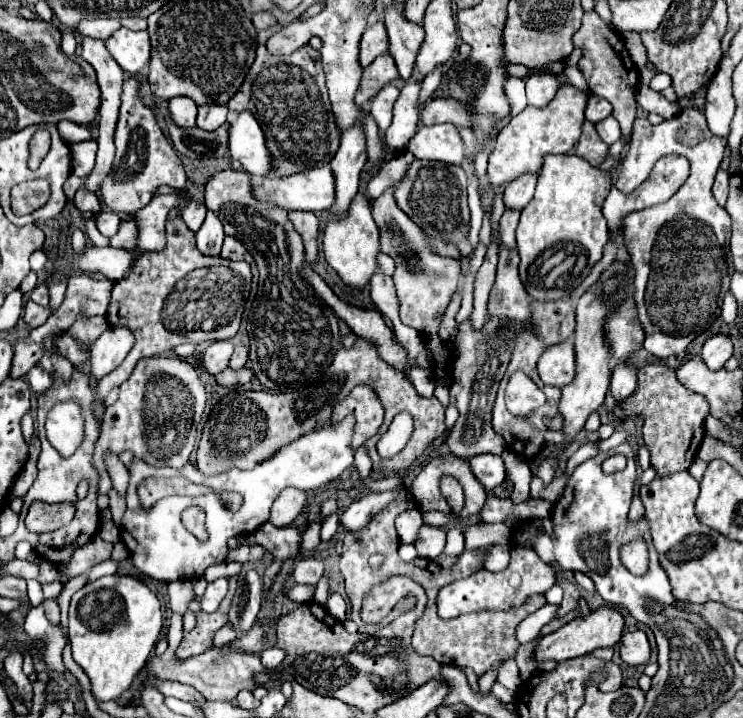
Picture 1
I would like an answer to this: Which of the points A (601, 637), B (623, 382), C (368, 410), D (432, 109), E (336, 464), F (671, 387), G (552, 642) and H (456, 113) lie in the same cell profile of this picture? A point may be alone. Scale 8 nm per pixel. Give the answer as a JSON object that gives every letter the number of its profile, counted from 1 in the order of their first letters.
{"A":1,"B":2,"C":3,"D":4,"E":5,"F":6,"G":1,"H":4}

